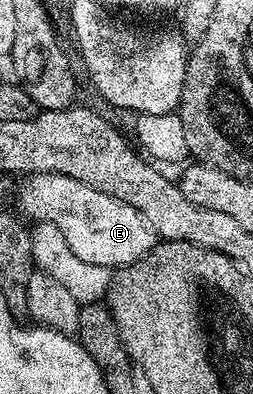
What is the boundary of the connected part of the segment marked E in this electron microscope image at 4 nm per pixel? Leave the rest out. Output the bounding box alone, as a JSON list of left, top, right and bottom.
[20,173,157,268]

